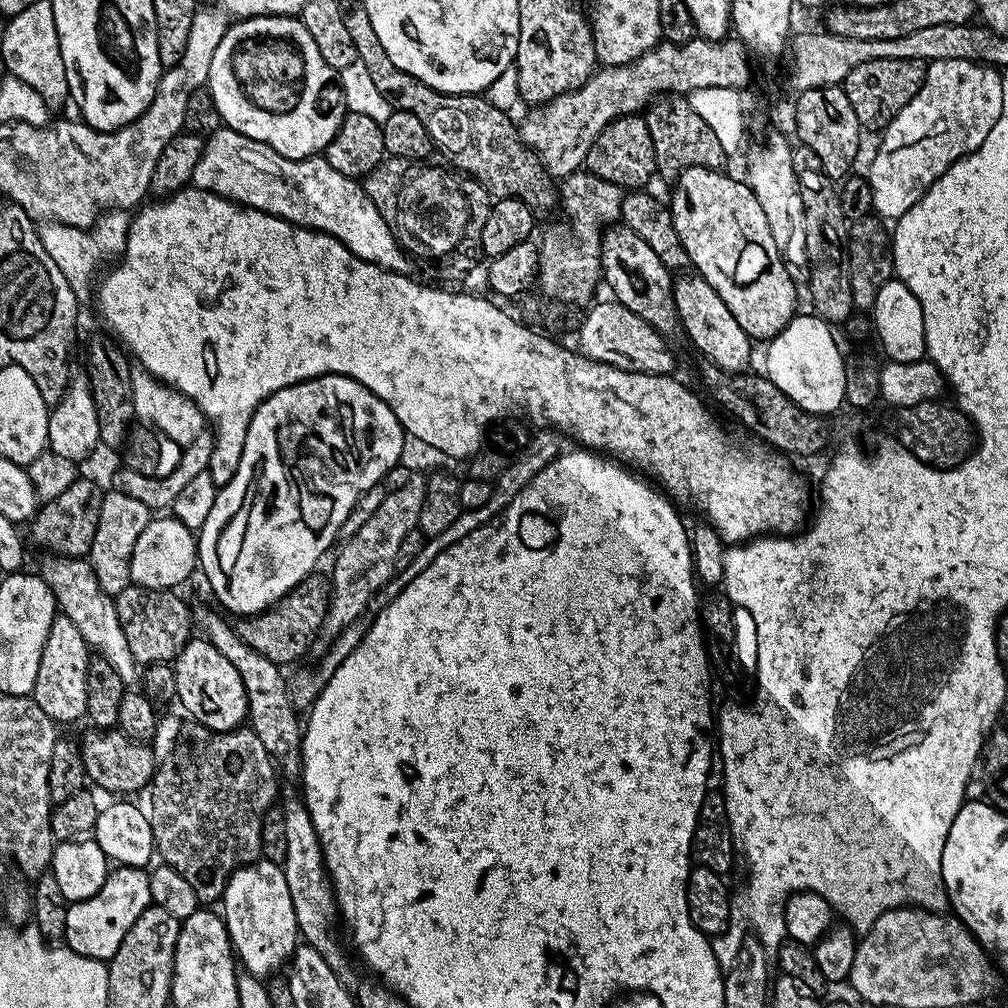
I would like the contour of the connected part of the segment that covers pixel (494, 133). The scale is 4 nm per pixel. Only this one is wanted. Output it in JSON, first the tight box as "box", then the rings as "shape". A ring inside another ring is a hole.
{"box":[346,6,558,209],"shape":[[[362,6],[349,11],[346,15],[346,30],[350,30],[350,39],[356,47],[356,58],[366,66],[370,73],[370,79],[374,81],[374,86],[386,102],[392,104],[393,109],[398,112],[409,112],[418,114],[422,126],[430,130],[430,138],[437,149],[440,148],[449,156],[451,167],[459,170],[476,180],[488,191],[489,197],[505,200],[506,198],[518,198],[522,202],[531,204],[533,209],[556,208],[558,204],[558,188],[554,183],[553,177],[548,175],[536,153],[524,143],[523,139],[517,138],[518,128],[507,111],[499,109],[497,106],[480,94],[465,94],[462,96],[449,96],[446,92],[439,92],[426,82],[414,78],[414,74],[406,74],[406,70],[398,70],[394,62],[390,62],[390,54],[382,50],[382,42],[378,42],[378,34],[374,34],[374,26],[370,26],[370,14]]]}

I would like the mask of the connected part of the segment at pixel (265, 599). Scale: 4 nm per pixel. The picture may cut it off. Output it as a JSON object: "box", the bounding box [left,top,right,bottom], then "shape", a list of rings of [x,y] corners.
{"box":[198,376,406,617],"shape":[[[315,376],[312,380],[304,380],[300,384],[291,384],[289,388],[278,390],[272,396],[267,396],[256,408],[256,413],[252,416],[252,421],[246,434],[246,442],[242,450],[242,458],[238,462],[238,470],[230,482],[226,482],[217,491],[214,498],[214,506],[210,509],[210,514],[206,517],[206,522],[198,531],[198,568],[208,579],[208,584],[212,587],[212,592],[216,595],[215,603],[221,609],[229,608],[236,612],[237,617],[256,616],[260,612],[265,612],[271,604],[278,602],[291,590],[298,582],[302,582],[313,571],[312,568],[324,556],[324,551],[337,543],[340,535],[342,522],[346,522],[346,514],[354,506],[360,495],[366,490],[370,490],[376,484],[383,481],[384,476],[395,464],[401,463],[404,452],[404,440],[406,433],[398,422],[398,418],[366,386],[362,386],[354,378],[349,376]]]}

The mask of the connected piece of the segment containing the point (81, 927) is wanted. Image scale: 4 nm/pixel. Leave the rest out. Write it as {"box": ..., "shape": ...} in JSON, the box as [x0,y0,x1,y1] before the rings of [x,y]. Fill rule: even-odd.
{"box":[64,867,151,960],"shape":[[[113,867],[98,894],[67,905],[64,934],[67,947],[95,960],[111,960],[114,954],[118,954],[118,946],[122,946],[126,930],[138,922],[138,914],[142,914],[142,910],[146,910],[151,903],[150,878],[143,867]]]}

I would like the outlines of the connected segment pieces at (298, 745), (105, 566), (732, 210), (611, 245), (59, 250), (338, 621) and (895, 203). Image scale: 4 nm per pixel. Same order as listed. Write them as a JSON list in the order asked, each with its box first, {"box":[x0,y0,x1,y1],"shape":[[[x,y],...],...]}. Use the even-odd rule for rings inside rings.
[{"box":[194,607,304,777],"shape":[[[215,607],[195,609],[194,624],[202,631],[203,639],[209,640],[238,670],[238,678],[242,678],[242,686],[246,690],[246,702],[248,703],[247,723],[262,738],[262,746],[272,756],[272,762],[281,773],[288,776],[299,777],[302,772],[304,762],[304,737],[302,735],[302,720],[298,717],[298,710],[292,705],[292,698],[288,690],[288,680],[286,672],[281,665],[270,662],[254,646],[250,646],[242,638],[238,638],[235,627],[231,623],[227,624],[221,613]],[[216,612],[217,613],[216,613]],[[285,672],[285,676],[284,676]]]},{"box":[86,490,153,598],"shape":[[[115,490],[104,492],[102,510],[98,510],[98,530],[94,530],[94,542],[86,559],[92,564],[98,586],[102,586],[107,596],[115,598],[132,583],[130,554],[134,554],[134,542],[138,542],[138,534],[142,534],[142,530],[146,530],[146,526],[153,519],[153,509],[132,498],[130,494]]]},{"box":[670,168,798,342],"shape":[[[690,168],[677,177],[670,199],[674,230],[678,230],[678,238],[686,250],[689,265],[703,280],[710,282],[714,290],[718,290],[718,298],[726,302],[738,326],[742,326],[742,330],[753,341],[767,342],[793,323],[798,284],[784,263],[778,242],[774,242],[774,234],[770,234],[770,222],[766,222],[762,202],[758,202],[754,190],[747,182],[743,179],[735,180],[726,173],[714,168]]]},{"box":[600,222,677,338],"shape":[[[622,222],[613,223],[600,237],[600,270],[603,283],[608,283],[609,290],[616,295],[613,296],[615,303],[626,306],[626,310],[634,310],[638,318],[645,320],[665,338],[671,337],[672,331],[677,331],[676,307],[672,297],[673,273],[664,265],[662,258],[658,258],[658,254],[650,250],[648,243],[642,242],[642,238],[638,238],[638,234],[634,234],[634,230],[630,230]]]},{"box":[38,210,130,298],"shape":[[[109,210],[103,213],[95,225],[87,230],[75,228],[69,224],[44,222],[39,225],[38,231],[42,246],[46,246],[46,254],[50,254],[50,258],[54,258],[54,262],[57,263],[58,270],[62,270],[62,274],[66,274],[66,282],[70,282],[77,297],[84,298],[88,287],[90,287],[89,292],[93,287],[92,271],[95,270],[96,264],[110,259],[111,256],[119,257],[123,253],[129,223],[130,216],[127,211]]]},{"box":[321,474,427,639],"shape":[[[413,474],[406,486],[385,491],[382,506],[370,514],[370,519],[349,540],[339,545],[340,553],[332,564],[330,583],[332,597],[328,603],[328,613],[321,628],[321,635],[328,639],[335,639],[342,629],[353,620],[363,617],[364,611],[375,601],[380,587],[393,579],[397,571],[396,555],[398,546],[402,546],[402,538],[410,534],[420,523],[422,502],[426,502],[427,479],[423,475]]]},{"box":[868,60,1005,222],"shape":[[[933,60],[927,65],[928,73],[914,98],[898,110],[898,114],[883,129],[880,149],[868,168],[868,188],[872,191],[872,204],[875,215],[888,222],[899,220],[910,206],[914,206],[926,194],[926,190],[956,160],[961,160],[973,152],[982,142],[986,142],[986,134],[994,130],[994,122],[998,122],[998,114],[1002,114],[1002,82],[1005,77],[996,72],[992,66],[985,66],[975,60]]]}]

